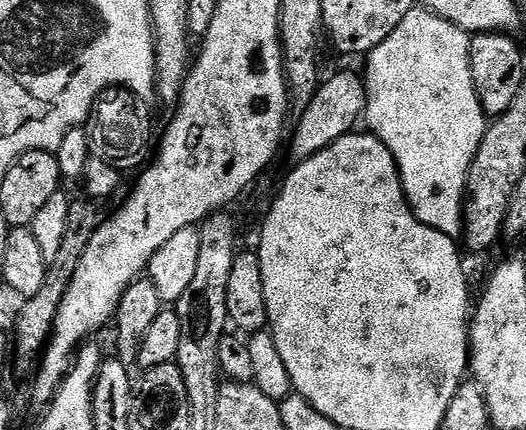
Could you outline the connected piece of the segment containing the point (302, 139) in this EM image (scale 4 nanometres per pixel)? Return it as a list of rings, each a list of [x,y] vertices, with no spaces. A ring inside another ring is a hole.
[[[337,73],[334,77],[329,77],[318,84],[315,95],[300,110],[301,118],[297,121],[297,126],[292,126],[291,137],[293,133],[293,157],[294,162],[300,163],[311,159],[319,151],[331,147],[340,137],[346,137],[348,133],[354,132],[358,128],[357,120],[362,120],[363,114],[367,109],[367,85],[364,80],[361,81],[353,73]]]

